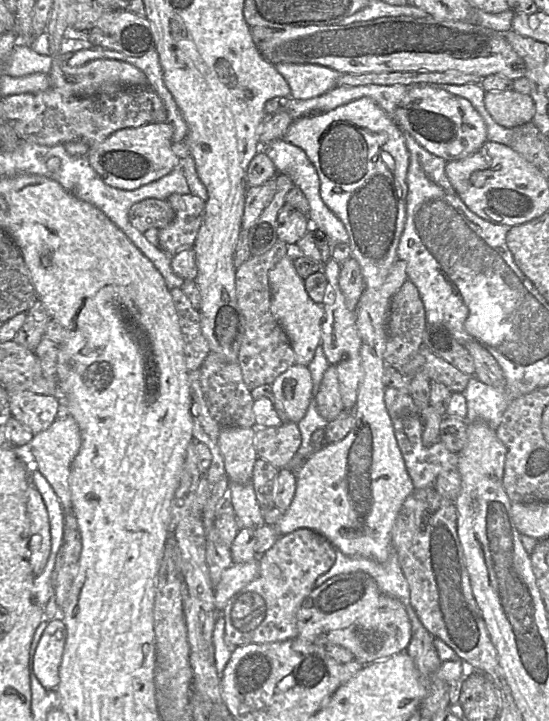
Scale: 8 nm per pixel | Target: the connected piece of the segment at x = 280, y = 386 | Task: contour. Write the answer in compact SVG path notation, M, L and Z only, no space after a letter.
M294 364L271 384L272 393L282 404L289 421L298 423L312 398L313 382L307 366Z

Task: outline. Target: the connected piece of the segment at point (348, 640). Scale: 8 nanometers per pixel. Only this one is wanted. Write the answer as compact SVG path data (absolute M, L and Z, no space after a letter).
M364 572L340 574L314 588L297 612L297 630L297 637L313 644L322 647L335 644L346 648L364 666L405 651L412 635L404 605L383 593L375 580Z

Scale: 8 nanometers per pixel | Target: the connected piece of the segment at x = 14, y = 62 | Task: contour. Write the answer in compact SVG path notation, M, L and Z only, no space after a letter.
M17 43L13 47L1 74L13 77L21 77L33 73L48 74L52 62L53 60L50 56L41 55L23 43Z

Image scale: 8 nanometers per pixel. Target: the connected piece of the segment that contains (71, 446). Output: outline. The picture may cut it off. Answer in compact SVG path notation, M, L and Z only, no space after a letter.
M68 413L60 414L44 431L36 433L27 449L27 459L31 468L38 469L55 491L62 505L63 516L73 513L69 476L71 464L81 448L82 440L79 426Z

